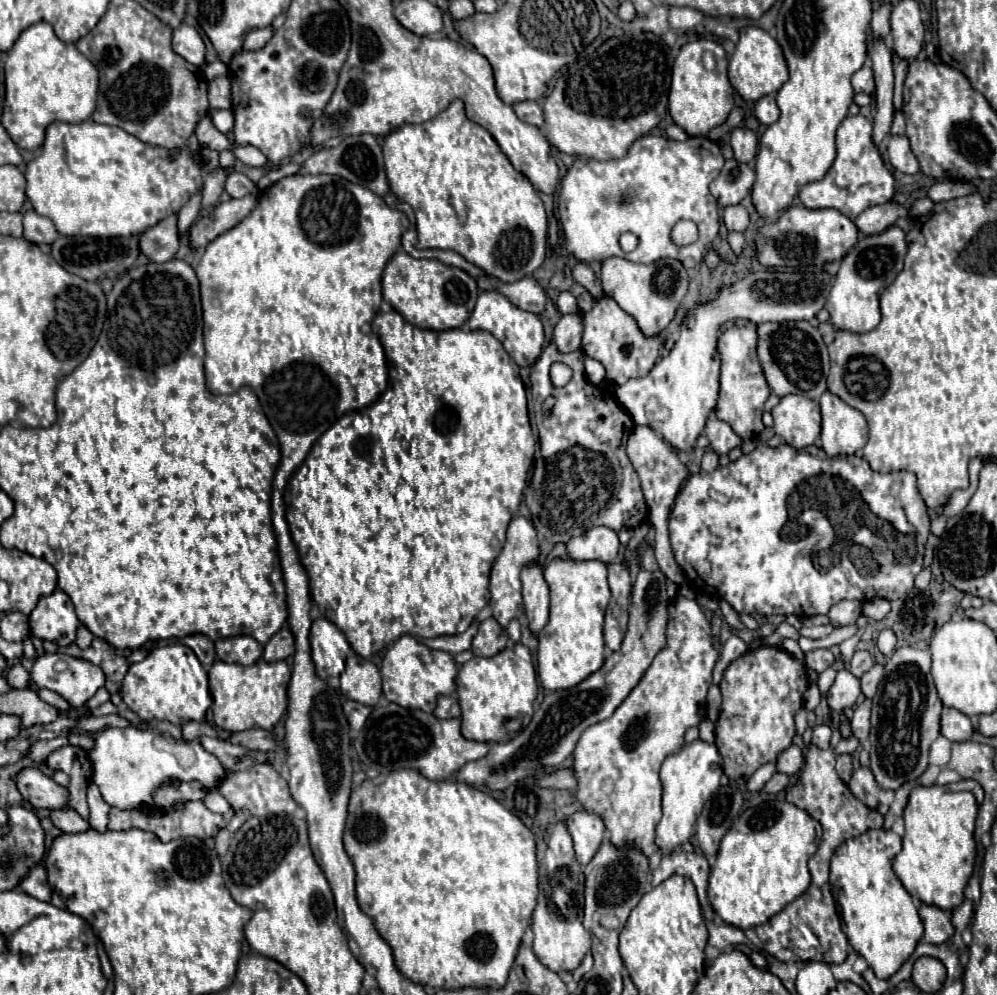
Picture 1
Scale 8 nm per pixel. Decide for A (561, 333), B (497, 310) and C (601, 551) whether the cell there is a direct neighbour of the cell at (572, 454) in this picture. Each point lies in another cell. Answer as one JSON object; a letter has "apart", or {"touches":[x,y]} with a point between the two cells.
{"A":{"touches":[561,350]},"B":{"touches":[538,357]},"C":{"touches":[591,528]}}

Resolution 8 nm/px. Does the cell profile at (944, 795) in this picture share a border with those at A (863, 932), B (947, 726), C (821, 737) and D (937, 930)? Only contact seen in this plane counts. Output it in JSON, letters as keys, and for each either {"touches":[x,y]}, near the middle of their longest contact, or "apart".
{"A":{"touches":[896,873]},"B":"apart","C":"apart","D":{"touches":[936,906]}}

